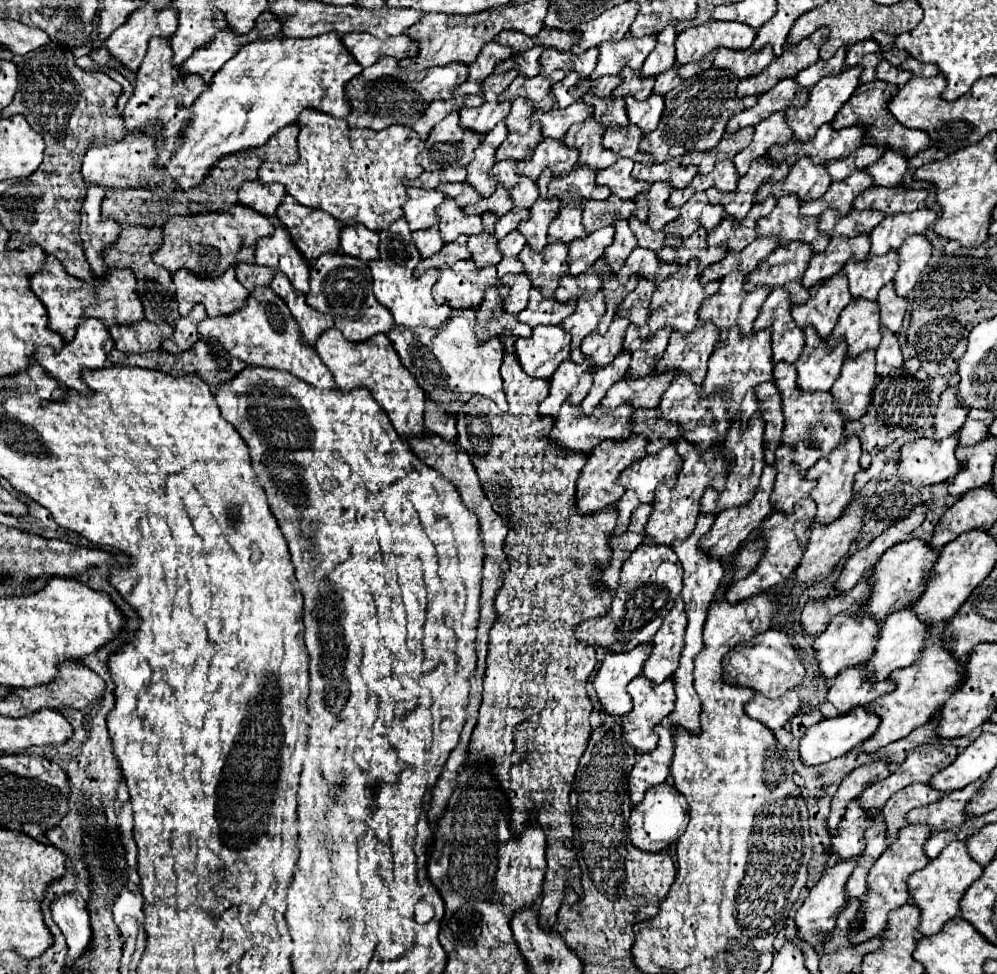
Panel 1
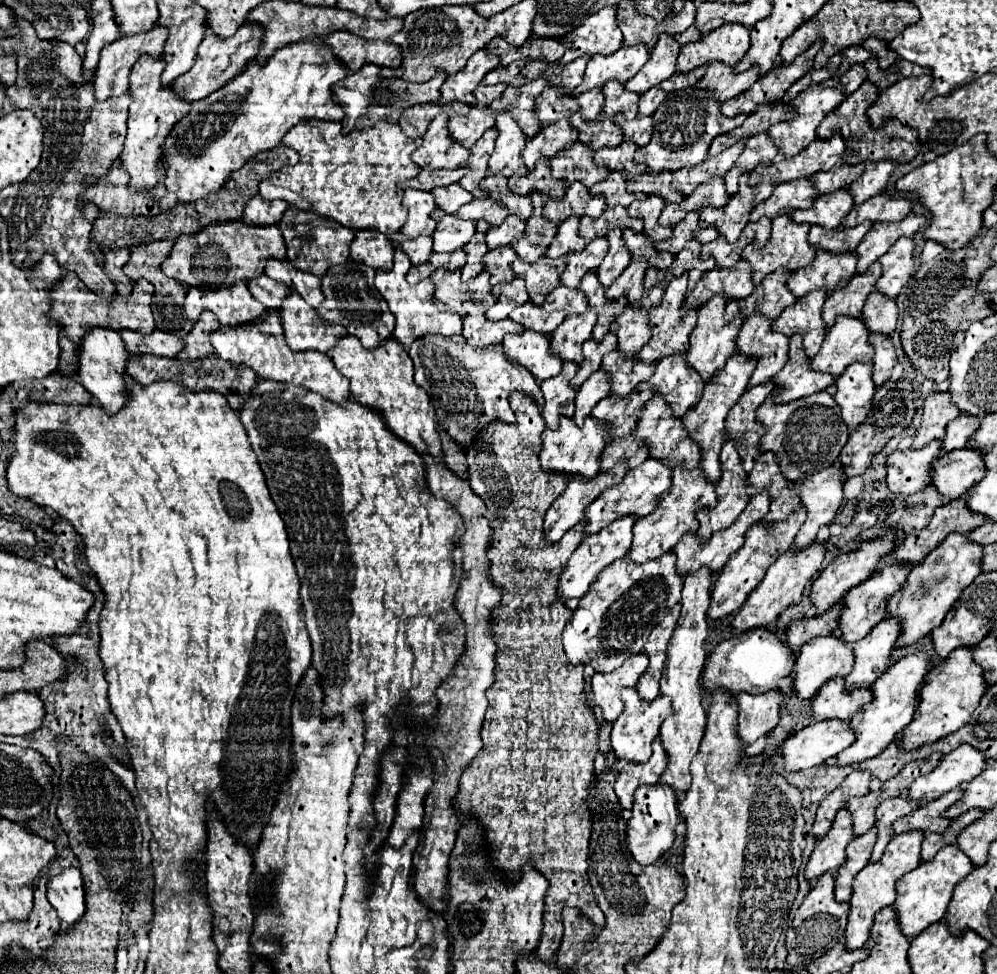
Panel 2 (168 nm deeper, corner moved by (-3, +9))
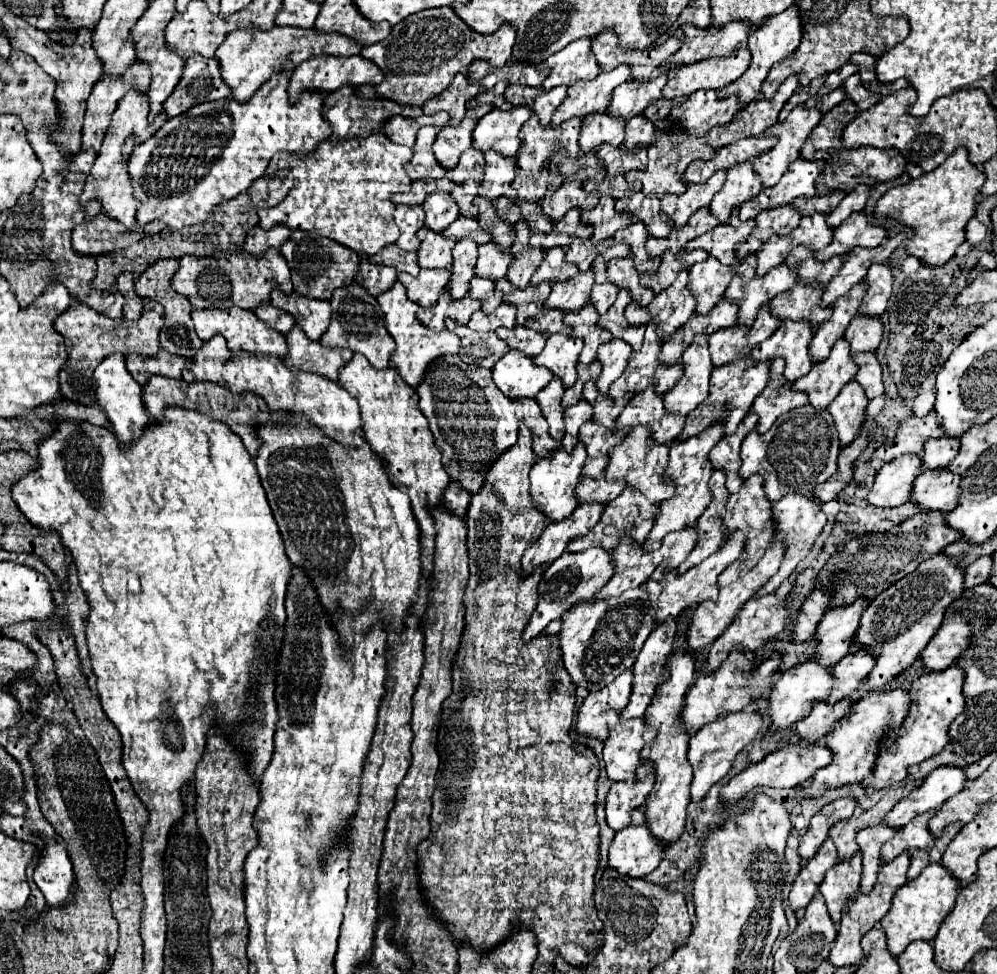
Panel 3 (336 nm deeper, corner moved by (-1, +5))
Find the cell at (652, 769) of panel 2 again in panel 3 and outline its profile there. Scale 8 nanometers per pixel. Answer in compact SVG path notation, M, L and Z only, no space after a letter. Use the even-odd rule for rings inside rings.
M653 762L643 764L643 774L637 782L613 782L607 802L605 802L605 812L607 812L607 824L613 830L621 830L629 826L631 822L631 810L641 806L651 792L655 784L655 766Z

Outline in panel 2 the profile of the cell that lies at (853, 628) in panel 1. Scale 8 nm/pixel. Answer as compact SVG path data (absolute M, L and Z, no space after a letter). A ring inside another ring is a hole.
M829 634L825 638L815 638L815 640L807 642L807 646L803 646L801 652L799 652L795 668L793 668L793 674L791 674L795 696L799 700L809 700L809 698L813 698L819 692L819 688L827 680L837 678L837 676L845 678L853 670L853 662L855 662L851 650L853 650L853 646L851 644L843 644L843 640L839 636L835 636L835 634Z

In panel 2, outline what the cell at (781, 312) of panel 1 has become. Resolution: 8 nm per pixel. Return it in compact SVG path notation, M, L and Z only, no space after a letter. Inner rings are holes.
M747 318L737 334L737 354L743 354L747 358L757 360L757 366L749 378L749 388L765 384L771 380L771 374L779 372L783 368L783 362L787 362L787 336L775 334L771 330L773 322L767 322L767 318Z

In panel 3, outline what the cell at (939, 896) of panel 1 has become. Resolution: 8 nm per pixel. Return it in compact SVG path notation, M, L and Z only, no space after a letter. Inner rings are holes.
M931 862L915 880L909 880L905 886L901 886L893 896L891 910L881 920L881 928L887 934L889 952L899 956L913 940L933 940L943 918L951 912L957 892L959 880L953 878L953 874L939 862Z

